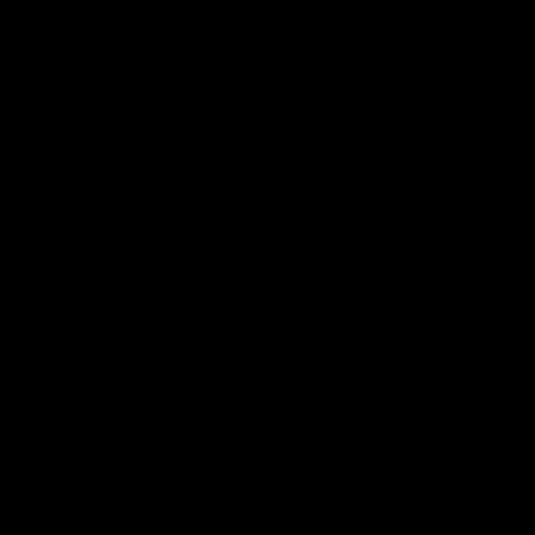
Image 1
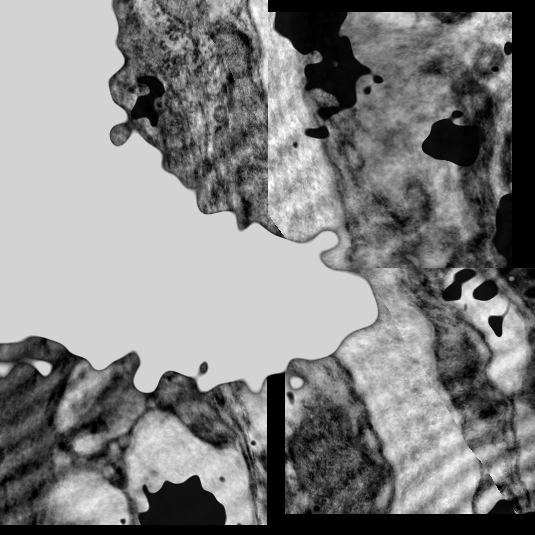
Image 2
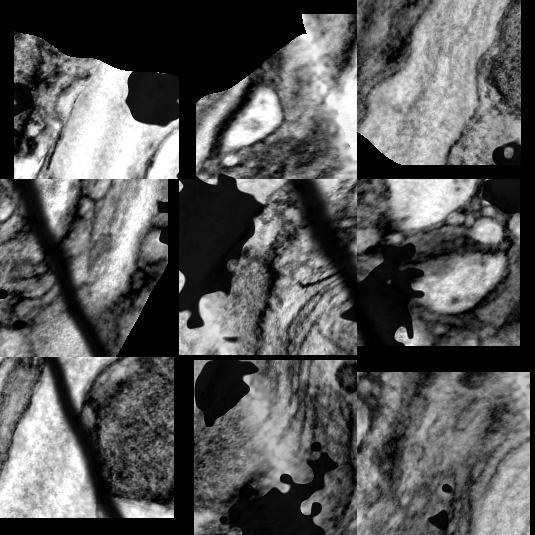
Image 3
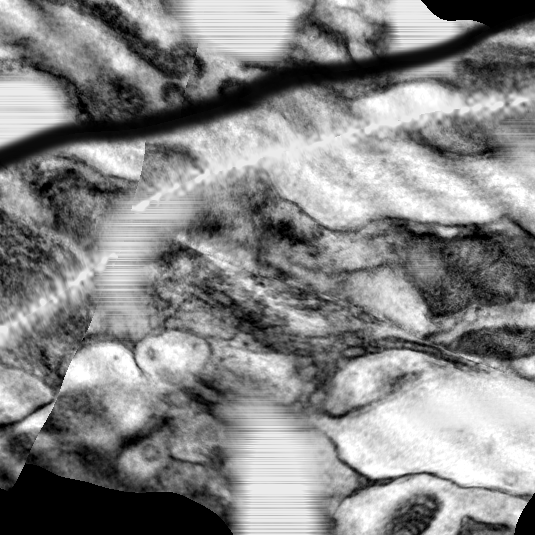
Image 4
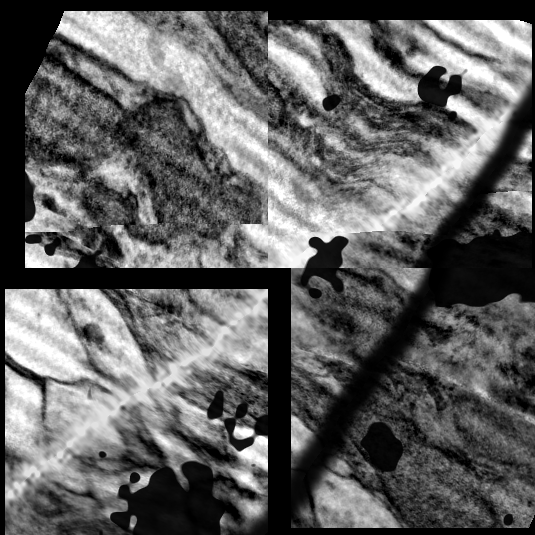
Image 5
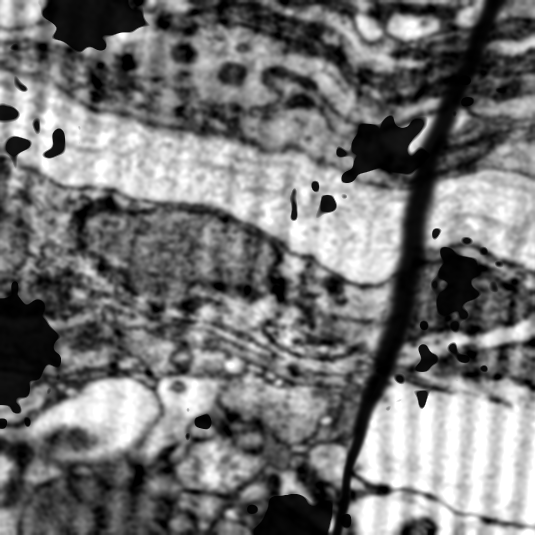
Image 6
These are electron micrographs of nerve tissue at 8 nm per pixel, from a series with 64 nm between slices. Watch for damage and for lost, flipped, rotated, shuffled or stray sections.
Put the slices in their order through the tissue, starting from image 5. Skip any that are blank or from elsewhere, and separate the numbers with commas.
5, 4, 6, 2, 3

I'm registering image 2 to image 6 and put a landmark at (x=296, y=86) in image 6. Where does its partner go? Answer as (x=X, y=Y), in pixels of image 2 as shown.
(x=421, y=211)

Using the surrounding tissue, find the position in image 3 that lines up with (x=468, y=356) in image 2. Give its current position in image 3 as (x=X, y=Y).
(x=10, y=385)

